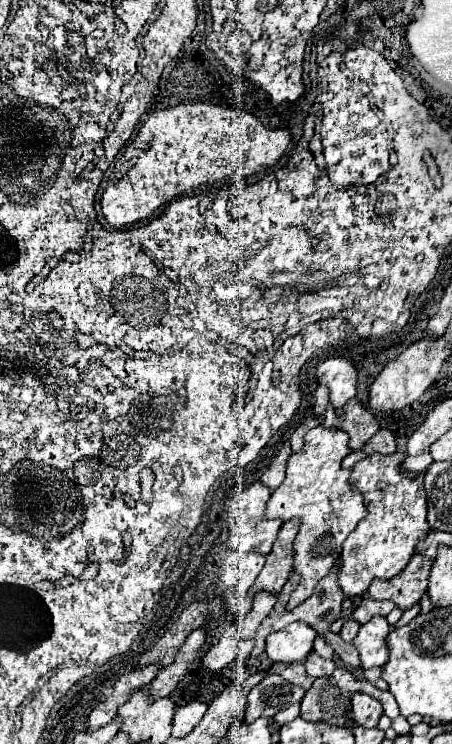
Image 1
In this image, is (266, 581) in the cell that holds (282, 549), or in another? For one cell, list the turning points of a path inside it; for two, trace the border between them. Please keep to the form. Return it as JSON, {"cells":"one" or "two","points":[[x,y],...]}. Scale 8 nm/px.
{"cells":"one","points":[[277,566]]}

